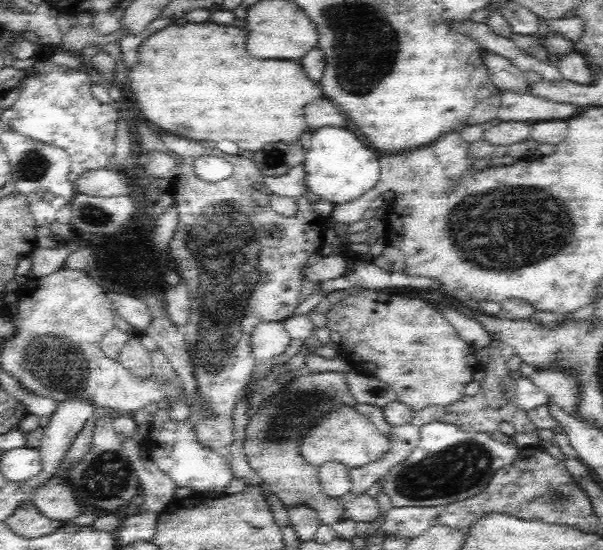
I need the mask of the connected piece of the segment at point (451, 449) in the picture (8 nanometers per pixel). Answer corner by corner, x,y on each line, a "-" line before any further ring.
434,421
422,425
419,431
419,442
410,455
393,467
382,479
382,490
394,507
438,507
472,499
486,491
492,476
503,467
514,463
521,450
512,442
500,442
492,438
490,433
475,429
462,429
457,425

